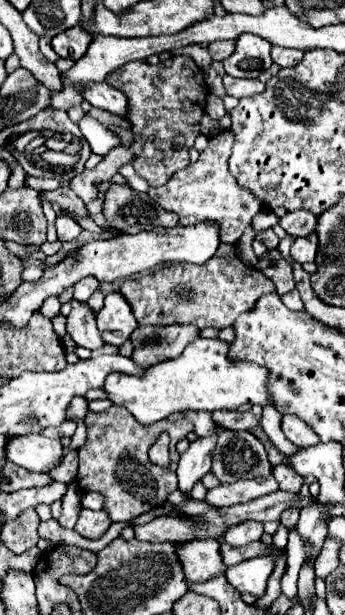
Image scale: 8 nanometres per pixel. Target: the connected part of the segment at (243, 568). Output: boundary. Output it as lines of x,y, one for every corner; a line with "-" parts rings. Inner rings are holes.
263,554
263,556
243,560
237,566
229,566
225,572
225,578
233,588
247,590
261,598
265,594
267,578
273,572
273,566
275,566
275,556

